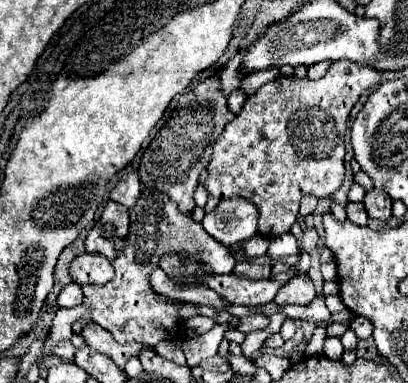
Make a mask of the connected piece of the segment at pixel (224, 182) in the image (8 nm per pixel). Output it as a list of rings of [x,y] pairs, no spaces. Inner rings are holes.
[[[340,60],[340,62],[334,62],[328,72],[320,78],[320,80],[300,80],[296,76],[290,76],[290,78],[276,78],[272,82],[266,82],[262,84],[252,96],[246,98],[242,110],[236,114],[236,118],[232,122],[226,124],[224,132],[220,134],[218,142],[214,142],[214,148],[212,148],[212,158],[210,158],[210,164],[208,164],[208,178],[204,182],[204,188],[208,190],[210,196],[222,200],[222,198],[246,198],[248,202],[256,204],[258,206],[258,234],[260,236],[266,236],[266,238],[276,238],[276,236],[282,236],[286,232],[290,232],[292,224],[296,222],[296,214],[298,214],[298,206],[300,206],[300,200],[302,196],[310,194],[310,196],[316,196],[316,198],[324,198],[324,196],[332,196],[344,182],[344,154],[346,154],[346,148],[344,148],[344,134],[346,134],[346,124],[348,124],[348,116],[350,116],[350,110],[354,108],[354,104],[358,102],[358,98],[362,96],[362,92],[374,88],[376,84],[380,84],[380,72],[374,70],[374,68],[366,68],[366,66],[360,66],[356,62],[348,62],[348,60]]]

